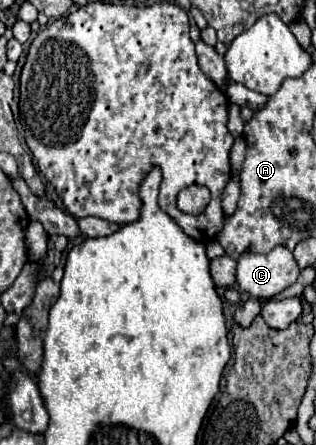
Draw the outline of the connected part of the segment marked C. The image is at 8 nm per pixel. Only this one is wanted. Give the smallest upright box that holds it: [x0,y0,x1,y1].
[238,245,300,299]

